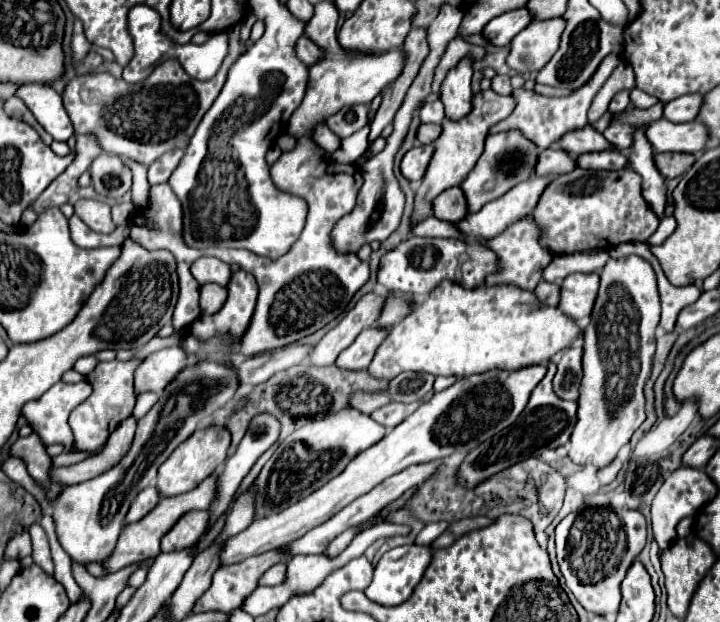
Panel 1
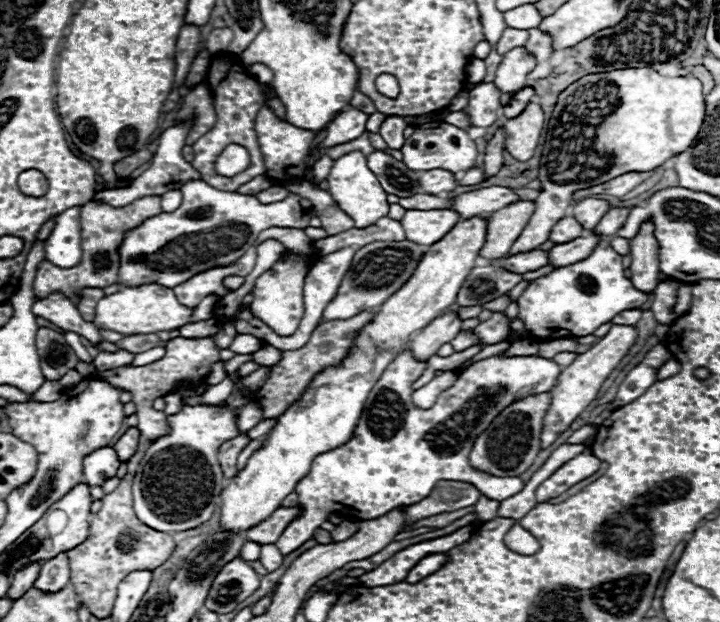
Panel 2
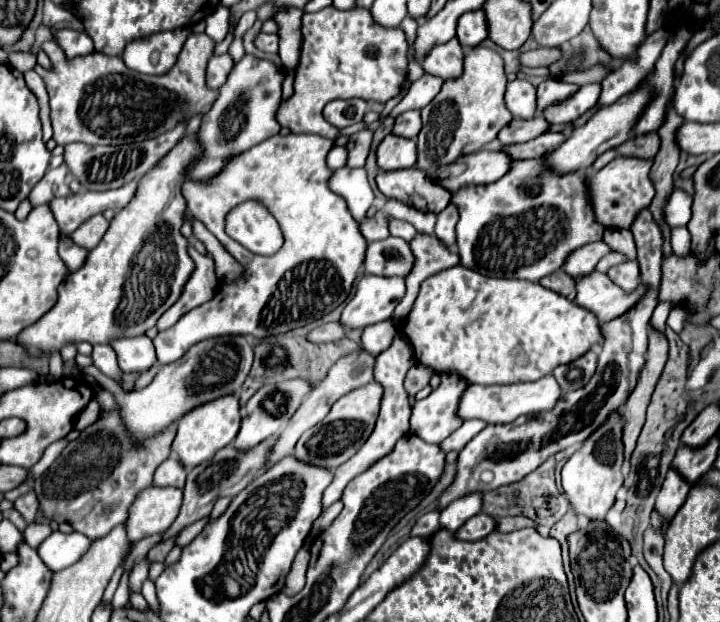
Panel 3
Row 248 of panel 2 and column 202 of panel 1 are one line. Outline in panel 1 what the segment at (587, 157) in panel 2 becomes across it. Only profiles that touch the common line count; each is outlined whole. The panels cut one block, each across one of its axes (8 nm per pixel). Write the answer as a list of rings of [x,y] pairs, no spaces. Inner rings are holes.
[[[206,510],[186,512],[160,540],[162,552],[172,552],[172,550],[180,550],[184,546],[196,544],[204,536],[206,524],[208,524],[208,512]]]

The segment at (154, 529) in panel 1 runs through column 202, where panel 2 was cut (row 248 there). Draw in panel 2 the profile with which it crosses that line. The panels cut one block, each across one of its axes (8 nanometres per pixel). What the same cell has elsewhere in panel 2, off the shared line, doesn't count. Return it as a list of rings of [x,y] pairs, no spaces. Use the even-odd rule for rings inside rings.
[[[518,200],[490,214],[486,228],[486,242],[480,250],[480,256],[486,260],[498,260],[506,256],[532,214],[534,214],[534,202],[530,200]]]

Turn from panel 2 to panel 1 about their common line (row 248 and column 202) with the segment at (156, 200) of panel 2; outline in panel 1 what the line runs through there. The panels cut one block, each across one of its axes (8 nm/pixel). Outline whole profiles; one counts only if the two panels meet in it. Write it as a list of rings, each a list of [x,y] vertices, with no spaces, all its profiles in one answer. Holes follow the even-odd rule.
[[[234,26],[228,30],[228,54],[212,80],[200,82],[190,78],[180,62],[170,58],[136,84],[128,84],[124,78],[114,78],[108,72],[76,76],[64,86],[62,104],[72,120],[74,134],[90,134],[98,140],[98,146],[104,152],[148,166],[164,152],[188,146],[202,116],[216,100],[216,94],[220,94],[228,68],[240,54],[240,26]]]

